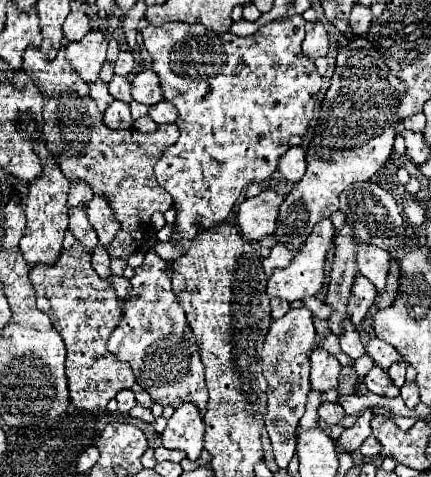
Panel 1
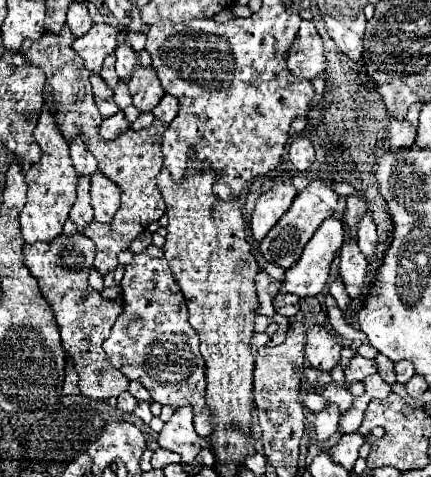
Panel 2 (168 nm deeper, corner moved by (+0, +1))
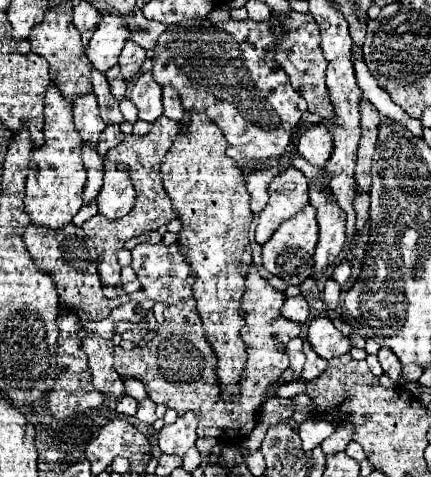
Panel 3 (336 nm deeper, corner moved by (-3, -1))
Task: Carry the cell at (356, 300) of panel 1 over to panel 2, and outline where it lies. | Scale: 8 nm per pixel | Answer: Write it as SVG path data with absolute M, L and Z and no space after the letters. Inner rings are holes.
M344 241L342 245L342 257L340 257L340 277L346 285L346 291L350 299L362 299L362 293L366 289L368 281L368 261L364 261L364 255L360 249L356 249L356 241Z

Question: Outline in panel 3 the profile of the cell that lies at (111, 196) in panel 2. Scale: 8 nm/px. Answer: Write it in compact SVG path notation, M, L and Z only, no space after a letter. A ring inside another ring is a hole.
M105 159L105 183L97 197L99 213L107 219L125 217L135 205L135 187L129 177L129 167Z

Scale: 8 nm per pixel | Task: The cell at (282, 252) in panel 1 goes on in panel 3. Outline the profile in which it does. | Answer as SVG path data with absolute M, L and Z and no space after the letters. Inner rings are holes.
M141 243L133 249L133 265L131 267L137 273L137 279L139 279L143 291L149 293L149 297L155 299L155 301L167 301L169 307L165 311L167 317L159 325L159 331L155 333L153 341L149 341L141 347L135 345L133 349L115 347L115 353L113 353L115 371L121 377L135 377L135 379L143 381L151 401L163 403L169 409L175 409L179 415L183 415L187 411L193 411L199 417L199 437L215 437L215 439L223 437L223 441L227 437L233 437L233 443L245 439L253 431L253 427L257 425L255 419L259 419L261 405L265 401L265 395L269 393L269 387L275 385L279 381L281 373L289 367L289 357L285 353L285 343L299 337L299 333L301 333L301 327L297 323L291 323L291 321L281 317L281 305L285 301L285 295L275 291L269 285L269 281L259 275L255 265L249 267L245 282L246 290L239 311L241 317L245 320L245 325L241 329L241 337L243 337L243 343L247 347L247 365L245 365L243 375L239 379L239 397L235 401L223 401L221 399L221 389L219 389L219 379L217 379L217 373L215 373L217 357L215 357L215 351L211 349L211 345L205 337L205 331L201 329L201 319L199 319L197 305L195 305L195 299L193 299L193 291L191 291L191 287L195 283L195 273L189 267L189 263L187 263L185 255L181 253L179 245Z

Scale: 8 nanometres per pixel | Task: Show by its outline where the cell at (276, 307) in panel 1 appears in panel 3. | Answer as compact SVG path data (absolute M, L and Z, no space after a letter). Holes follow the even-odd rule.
M289 297L285 299L283 303L283 309L281 309L281 315L289 321L295 321L295 323L307 323L309 319L309 303L305 301L305 297Z

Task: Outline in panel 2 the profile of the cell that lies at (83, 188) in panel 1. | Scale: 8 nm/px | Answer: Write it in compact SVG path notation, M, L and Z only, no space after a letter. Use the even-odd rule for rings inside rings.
M80 139L70 145L70 157L76 169L76 177L92 177L96 173L96 159L92 157L92 153L88 153Z

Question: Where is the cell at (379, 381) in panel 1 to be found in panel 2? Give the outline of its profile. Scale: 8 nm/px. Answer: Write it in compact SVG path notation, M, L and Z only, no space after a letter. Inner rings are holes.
M376 355L376 365L378 365L378 375L388 383L388 385L394 385L396 383L396 375L394 375L394 363L388 359L388 357L384 357L384 355Z

